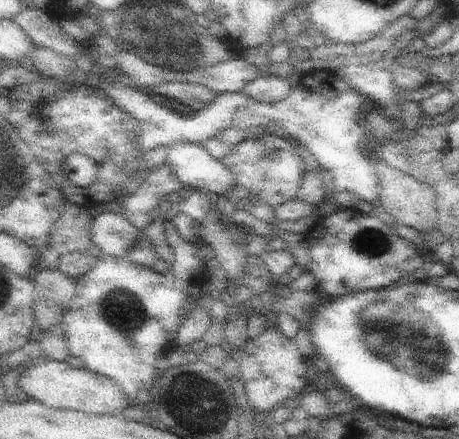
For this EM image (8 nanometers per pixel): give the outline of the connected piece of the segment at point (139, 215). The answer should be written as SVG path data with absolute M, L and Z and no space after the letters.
M168 160L139 183L140 188L124 201L122 215L140 231L145 231L152 224L156 210L167 203L172 192L182 190L184 184L168 166Z

